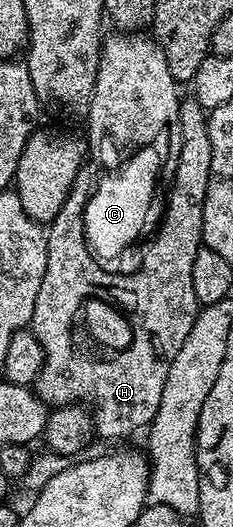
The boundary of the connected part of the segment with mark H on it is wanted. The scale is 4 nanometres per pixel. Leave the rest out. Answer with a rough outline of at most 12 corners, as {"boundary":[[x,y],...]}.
{"boundary":[[193,97],[142,268],[86,244],[76,173],[48,224],[30,327],[36,394],[94,399],[94,430],[149,428],[200,304],[212,169]]}

